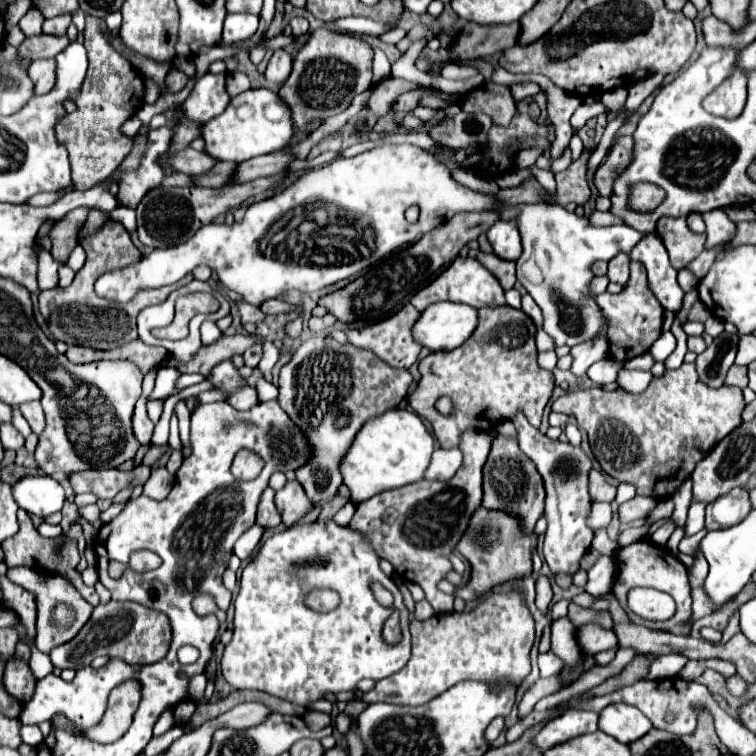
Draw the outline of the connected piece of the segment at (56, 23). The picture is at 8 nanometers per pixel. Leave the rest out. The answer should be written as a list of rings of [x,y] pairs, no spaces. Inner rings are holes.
[[[69,15],[53,17],[53,19],[47,19],[43,23],[43,33],[47,33],[47,35],[63,35],[63,33],[67,33],[67,27],[69,25],[71,25]]]

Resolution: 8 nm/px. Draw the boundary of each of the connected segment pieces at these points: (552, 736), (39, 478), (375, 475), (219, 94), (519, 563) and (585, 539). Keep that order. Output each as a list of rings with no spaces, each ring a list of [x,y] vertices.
[[[565,711],[551,723],[547,723],[537,735],[535,743],[541,747],[541,751],[565,743],[573,737],[595,733],[597,731],[597,719],[599,715],[595,711]]]
[[[25,475],[13,485],[15,503],[29,515],[47,517],[61,511],[65,493],[63,487],[47,475]]]
[[[391,409],[367,421],[359,429],[341,459],[339,471],[343,475],[343,483],[355,495],[355,503],[361,503],[381,491],[397,489],[423,479],[423,471],[431,461],[433,449],[435,441],[415,413],[407,409]]]
[[[207,73],[197,81],[195,91],[191,91],[181,109],[187,109],[191,121],[207,123],[209,119],[225,111],[229,99],[231,97],[225,91],[225,73]]]
[[[477,507],[473,517],[469,519],[469,525],[467,525],[467,531],[463,533],[463,537],[459,539],[457,543],[457,551],[471,563],[471,579],[465,587],[457,589],[455,591],[455,597],[461,597],[461,599],[477,599],[481,593],[489,591],[491,587],[507,581],[507,579],[515,579],[515,577],[523,577],[523,575],[529,575],[531,573],[531,557],[533,557],[533,551],[537,547],[537,535],[519,535],[519,523],[515,523],[515,519],[511,519],[511,515],[503,515],[503,511],[487,511],[485,507]]]
[[[517,415],[513,419],[517,429],[517,441],[521,451],[537,465],[537,471],[543,475],[545,481],[545,517],[547,517],[547,533],[543,541],[543,557],[553,575],[567,573],[573,575],[579,569],[581,557],[589,551],[593,531],[587,527],[587,513],[591,507],[591,497],[587,491],[587,475],[591,471],[589,457],[581,451],[581,447],[573,447],[569,443],[553,441],[543,435],[539,429],[527,423],[525,415]]]

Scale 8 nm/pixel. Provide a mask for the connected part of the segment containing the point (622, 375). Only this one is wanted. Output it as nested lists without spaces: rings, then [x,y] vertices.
[[[621,369],[617,375],[617,387],[627,393],[641,393],[647,389],[653,375],[649,371],[629,371]]]

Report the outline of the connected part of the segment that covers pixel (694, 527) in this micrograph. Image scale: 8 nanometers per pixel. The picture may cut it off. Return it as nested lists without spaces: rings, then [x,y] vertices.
[[[695,503],[689,507],[689,517],[685,523],[685,537],[697,533],[703,529],[703,519],[705,519],[705,505],[703,503]]]

